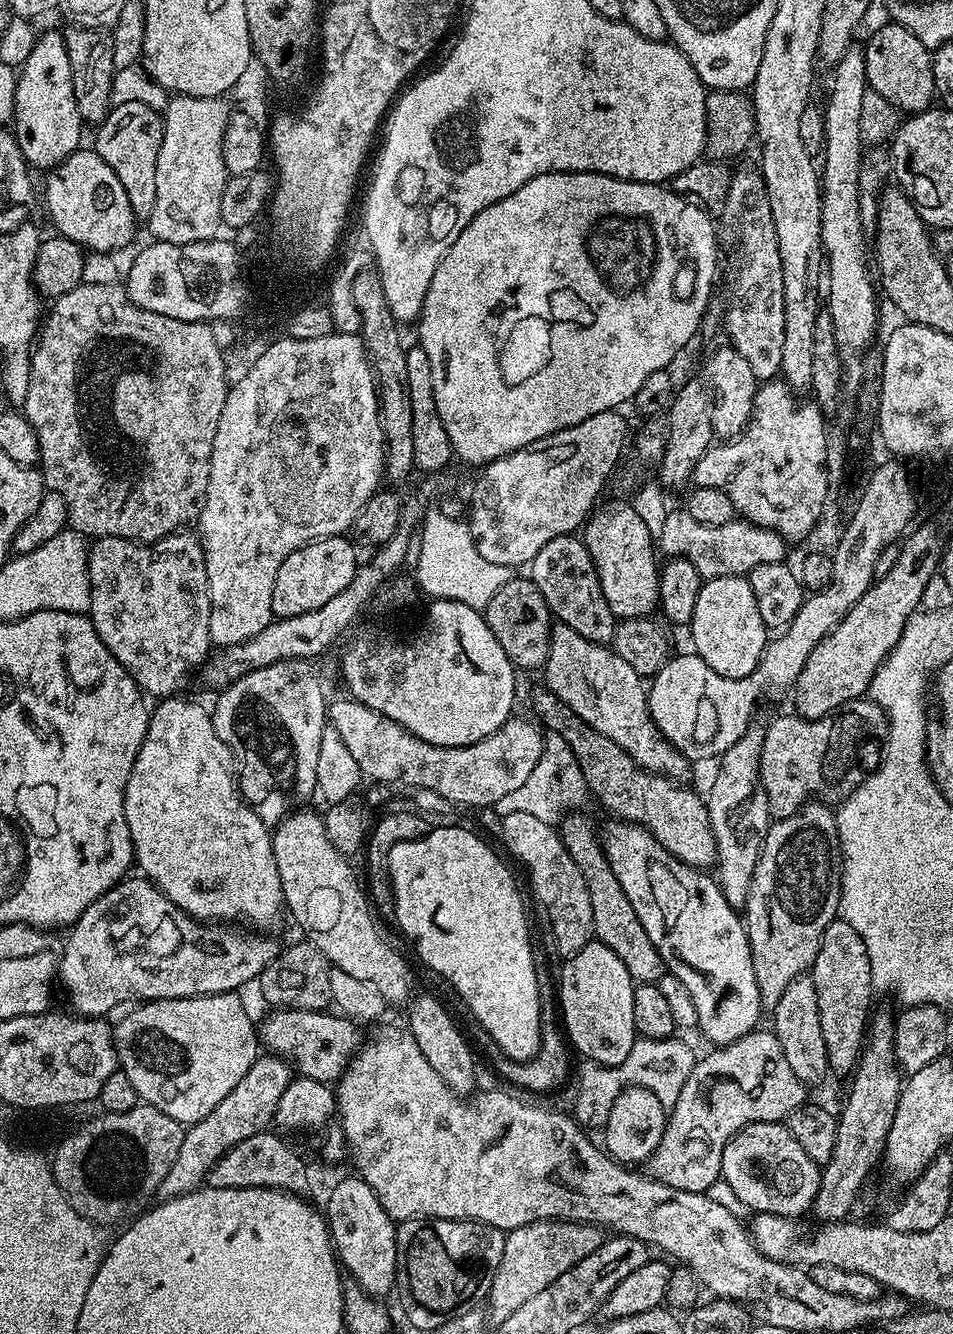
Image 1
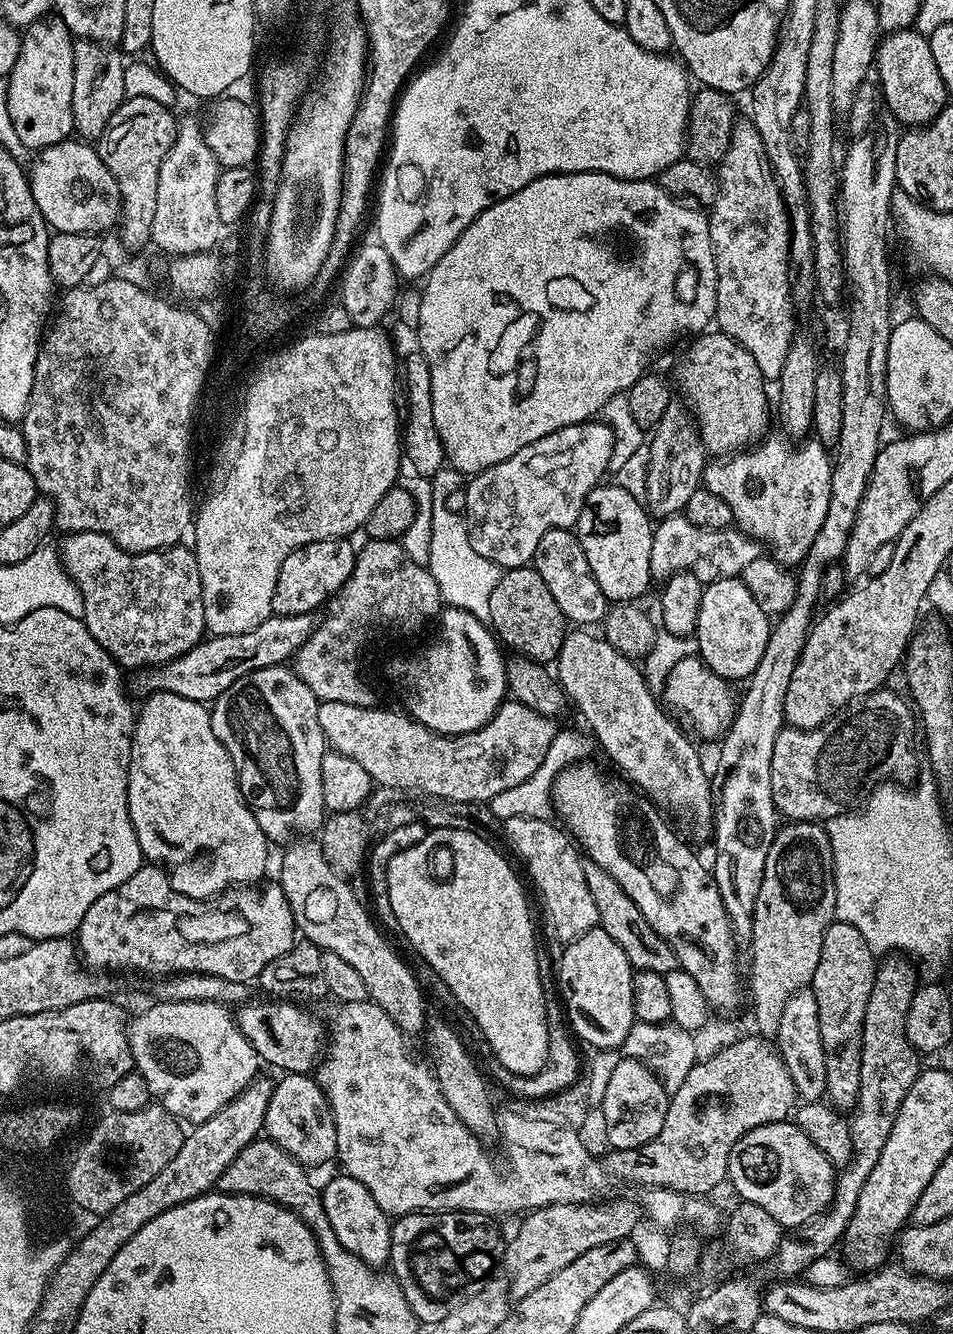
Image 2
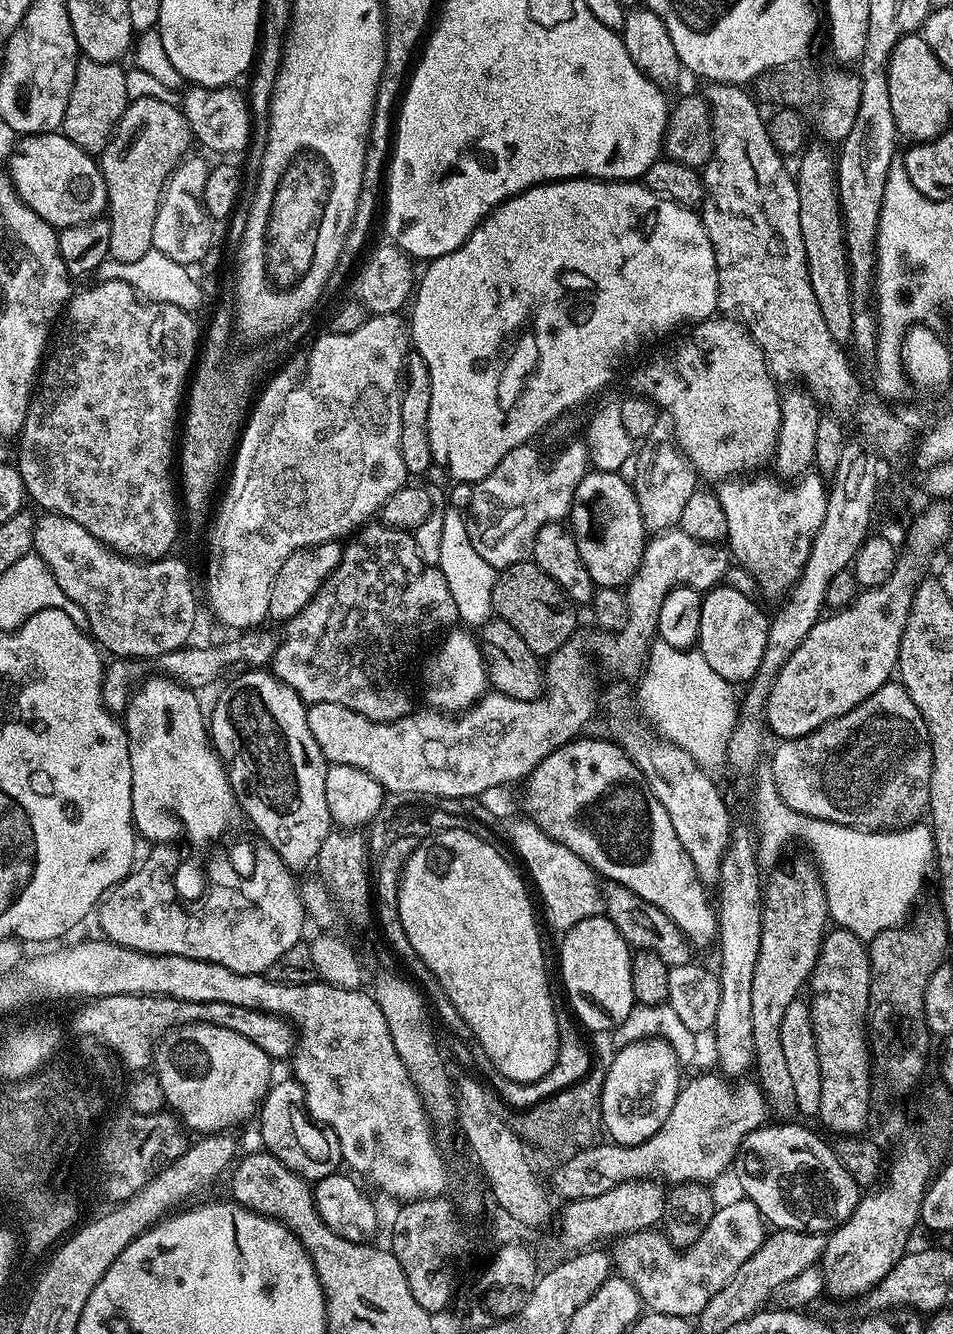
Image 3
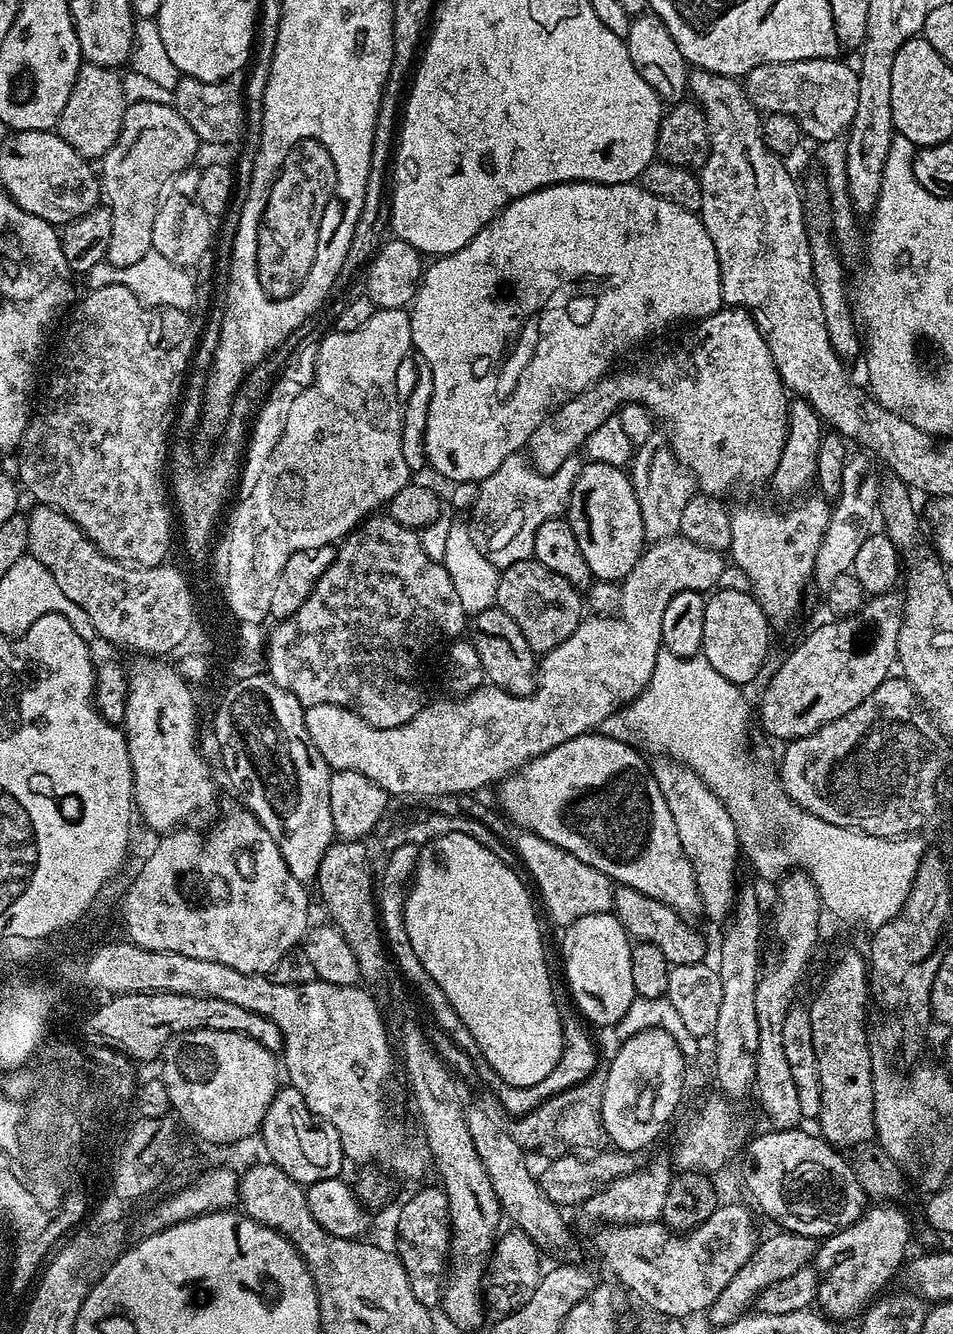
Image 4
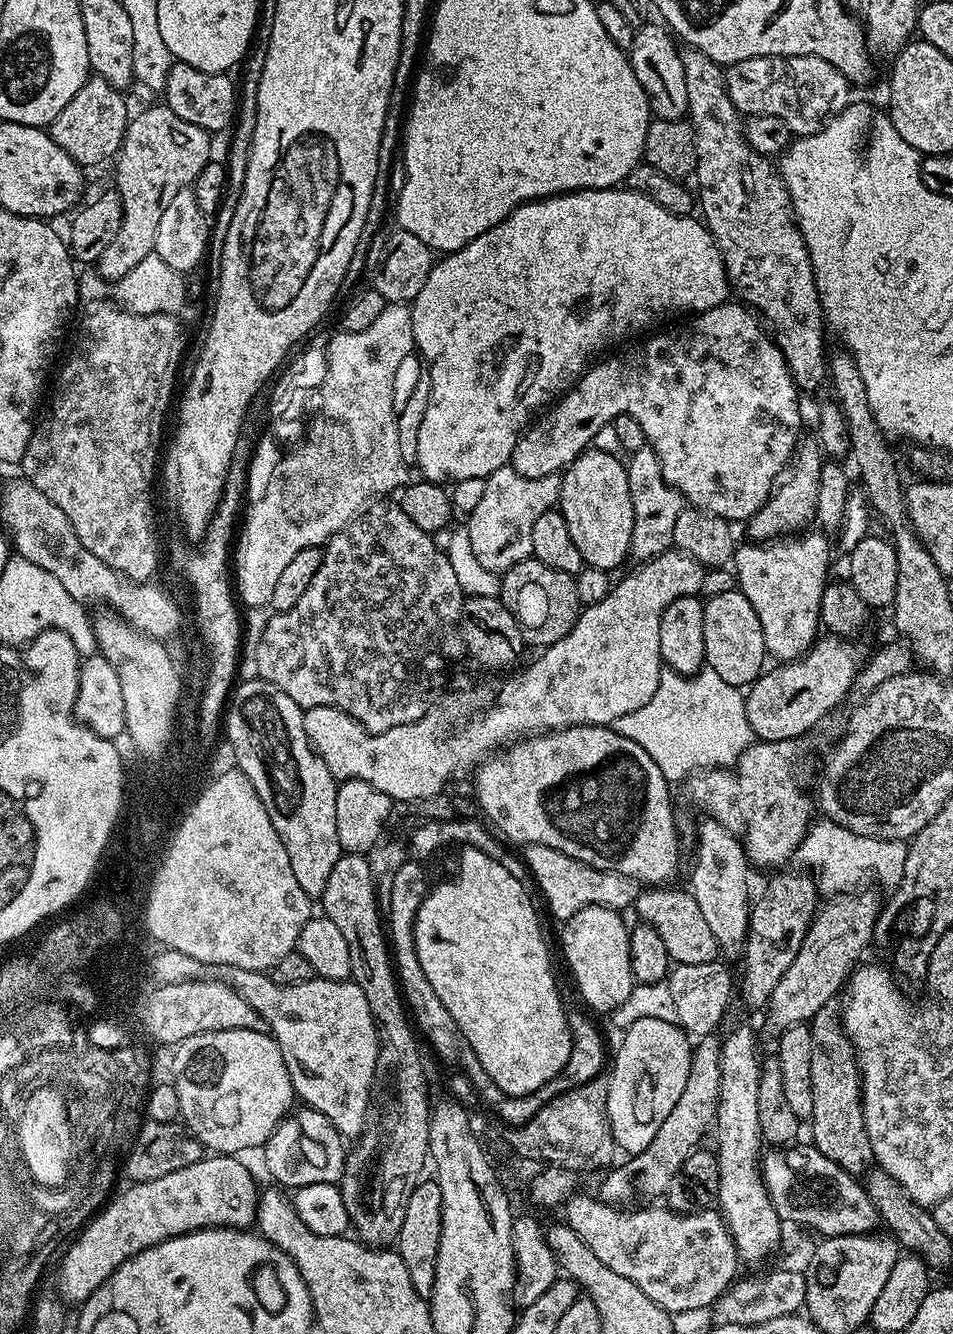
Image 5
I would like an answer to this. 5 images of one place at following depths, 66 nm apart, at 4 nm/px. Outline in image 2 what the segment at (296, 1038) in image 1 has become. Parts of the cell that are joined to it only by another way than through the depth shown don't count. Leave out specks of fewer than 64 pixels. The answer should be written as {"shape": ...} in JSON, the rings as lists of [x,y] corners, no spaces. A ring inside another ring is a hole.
{"shape":[[[264,998],[261,1004],[244,1002],[235,1009],[234,1019],[240,1028],[240,1033],[250,1042],[257,1057],[276,1068],[281,1068],[281,1073],[307,1072],[315,1069],[322,1053],[326,1048],[326,1028],[304,1008],[299,1008],[299,1003],[285,1002],[280,998]]]}

